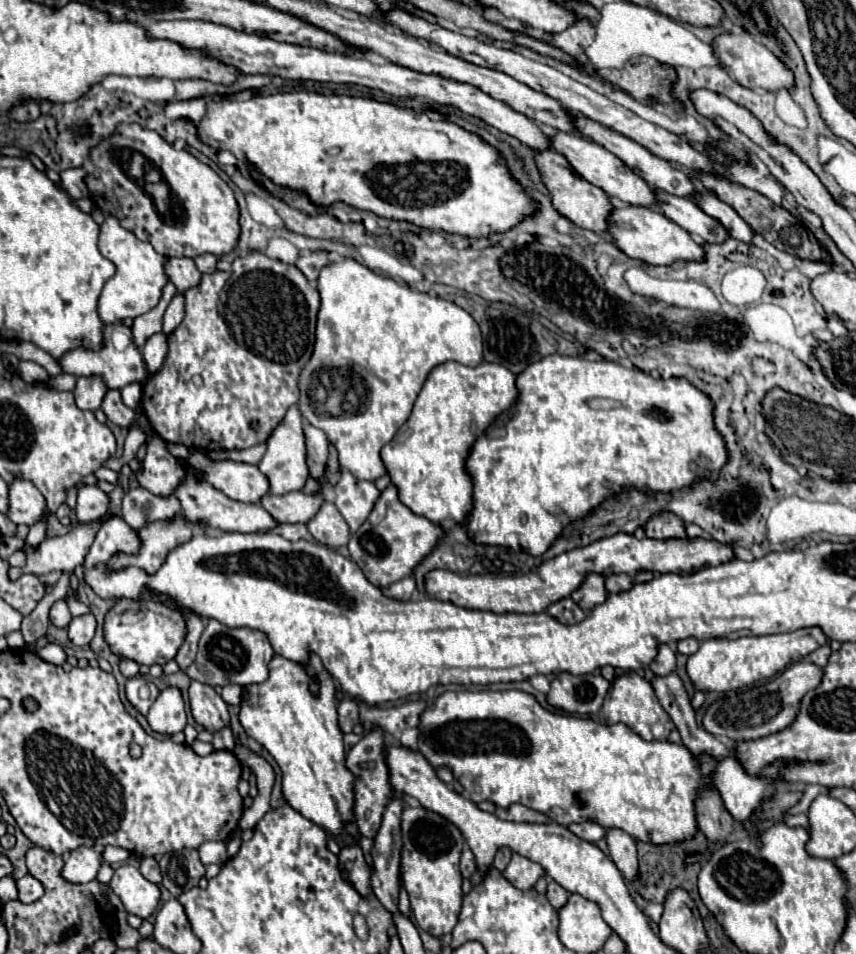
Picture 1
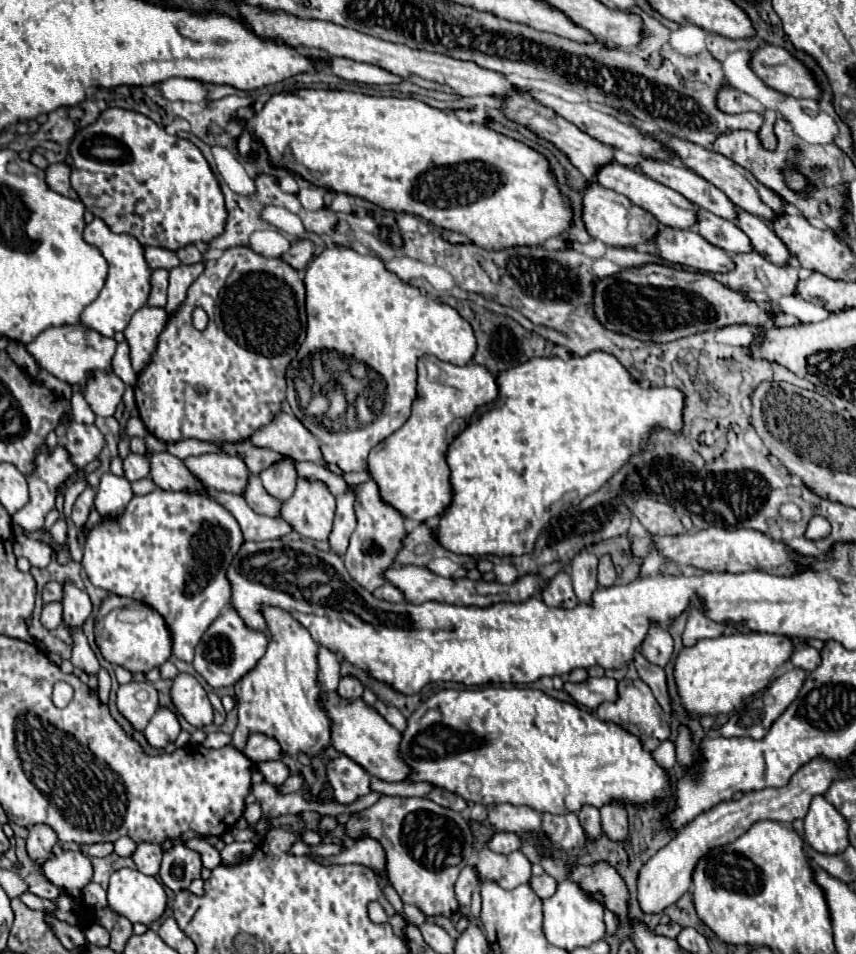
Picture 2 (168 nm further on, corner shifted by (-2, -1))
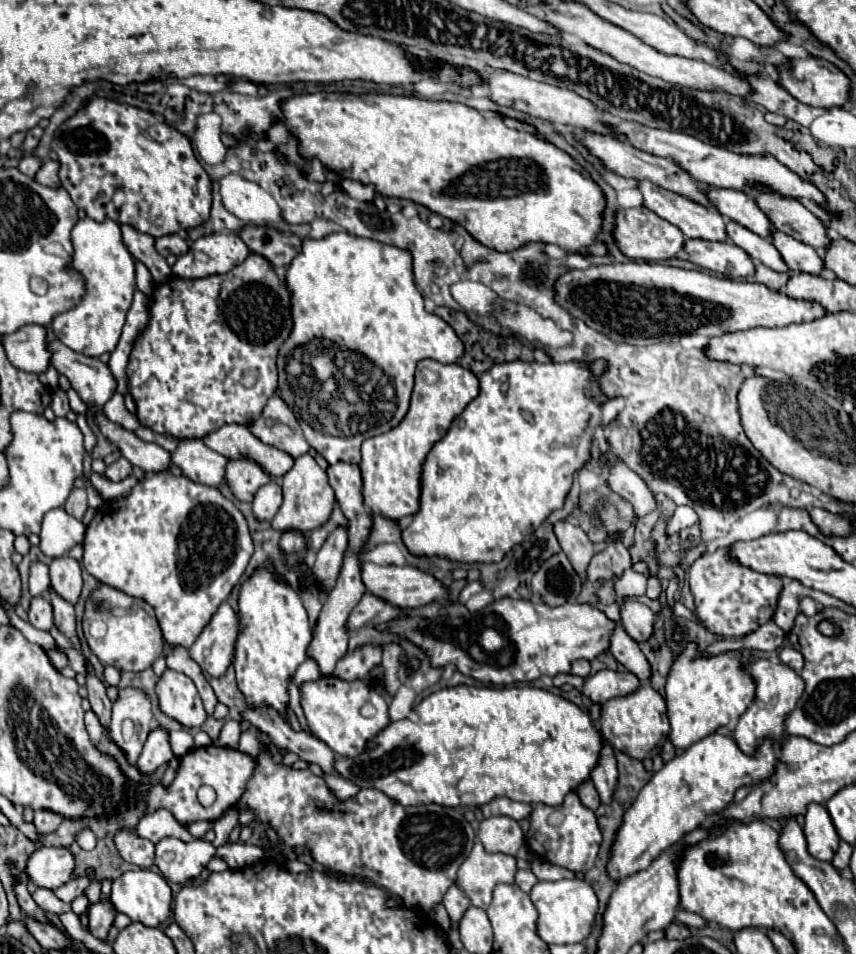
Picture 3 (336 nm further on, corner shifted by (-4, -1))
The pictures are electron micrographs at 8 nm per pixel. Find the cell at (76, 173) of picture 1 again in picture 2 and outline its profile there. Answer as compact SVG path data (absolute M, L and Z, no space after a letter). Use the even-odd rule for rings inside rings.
M55 163L45 169L45 181L47 181L49 189L53 189L55 193L77 199L75 191L71 191L71 185L69 185L69 173L71 173L71 169L67 163Z

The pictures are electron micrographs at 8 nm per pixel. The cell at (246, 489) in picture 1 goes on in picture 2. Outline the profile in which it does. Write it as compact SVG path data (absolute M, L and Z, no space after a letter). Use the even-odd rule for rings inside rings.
M203 453L197 457L187 457L185 465L203 485L217 491L241 495L247 485L247 467L243 467L241 459L231 455Z

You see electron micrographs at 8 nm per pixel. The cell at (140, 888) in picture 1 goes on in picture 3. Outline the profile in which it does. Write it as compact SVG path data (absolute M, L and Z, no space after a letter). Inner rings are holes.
M135 869L135 871L125 871L121 877L113 881L113 893L111 893L111 903L119 913L125 913L131 917L131 921L139 921L147 927L159 927L165 923L171 915L171 889L169 883L163 875L153 873L149 869Z

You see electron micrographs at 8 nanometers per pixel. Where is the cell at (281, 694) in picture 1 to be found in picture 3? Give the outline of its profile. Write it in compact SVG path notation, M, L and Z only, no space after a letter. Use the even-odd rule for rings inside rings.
M257 569L253 577L241 585L239 615L241 633L237 637L233 663L237 673L237 687L243 693L247 707L273 707L287 719L287 685L293 679L297 667L307 659L307 649L313 639L301 597L287 583L277 581L273 571Z

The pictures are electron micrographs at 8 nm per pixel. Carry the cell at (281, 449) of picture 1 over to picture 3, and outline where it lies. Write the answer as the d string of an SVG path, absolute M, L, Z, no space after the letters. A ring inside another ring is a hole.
M271 479L257 491L253 499L253 513L257 519L271 521L273 515L279 511L279 507L281 507L281 481Z

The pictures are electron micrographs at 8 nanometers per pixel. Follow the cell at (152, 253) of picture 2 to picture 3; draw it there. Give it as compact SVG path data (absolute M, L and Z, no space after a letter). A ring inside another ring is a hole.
M121 225L121 233L123 233L123 241L129 249L129 253L141 261L143 265L149 267L149 261L155 263L155 259L159 259L157 249L155 249L155 239L151 235L139 233L137 229L129 227L129 225Z

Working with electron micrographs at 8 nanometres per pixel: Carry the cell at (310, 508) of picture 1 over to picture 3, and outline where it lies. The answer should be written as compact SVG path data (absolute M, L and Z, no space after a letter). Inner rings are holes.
M237 459L227 463L227 485L231 487L233 495L241 501L251 501L257 489L263 485L263 477L267 473L249 459Z

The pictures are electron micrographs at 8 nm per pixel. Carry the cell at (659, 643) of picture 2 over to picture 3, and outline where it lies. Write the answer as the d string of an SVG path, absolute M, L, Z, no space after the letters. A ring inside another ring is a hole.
M627 601L621 605L621 621L629 637L637 643L645 643L655 635L655 611L639 601Z

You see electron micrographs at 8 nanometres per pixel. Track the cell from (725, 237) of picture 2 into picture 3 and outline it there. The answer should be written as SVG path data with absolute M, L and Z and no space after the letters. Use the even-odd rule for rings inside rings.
M727 221L727 235L729 235L729 241L741 247L753 261L761 261L763 265L775 271L787 271L787 265L783 263L779 251L771 245L771 241L755 235L753 231L745 229L735 221Z

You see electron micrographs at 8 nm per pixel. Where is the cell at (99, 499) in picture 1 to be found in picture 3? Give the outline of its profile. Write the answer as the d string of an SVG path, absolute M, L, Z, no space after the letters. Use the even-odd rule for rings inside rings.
M73 489L69 499L65 501L65 511L73 515L75 519L83 519L83 513L87 511L87 491L85 489Z

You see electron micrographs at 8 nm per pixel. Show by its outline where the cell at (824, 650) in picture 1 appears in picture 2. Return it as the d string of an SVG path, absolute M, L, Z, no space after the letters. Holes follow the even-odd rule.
M801 645L801 647L797 647L791 653L789 661L791 661L791 665L795 665L795 667L807 671L807 673L811 673L811 671L815 671L815 667L819 667L819 651L813 649L813 647Z

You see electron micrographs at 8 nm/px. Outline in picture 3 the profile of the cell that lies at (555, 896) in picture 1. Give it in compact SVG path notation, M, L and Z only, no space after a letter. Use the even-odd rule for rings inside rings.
M519 869L517 875L515 875L515 883L517 883L525 893L529 893L537 881L539 881L539 879L535 877L533 871L523 871L523 869Z

